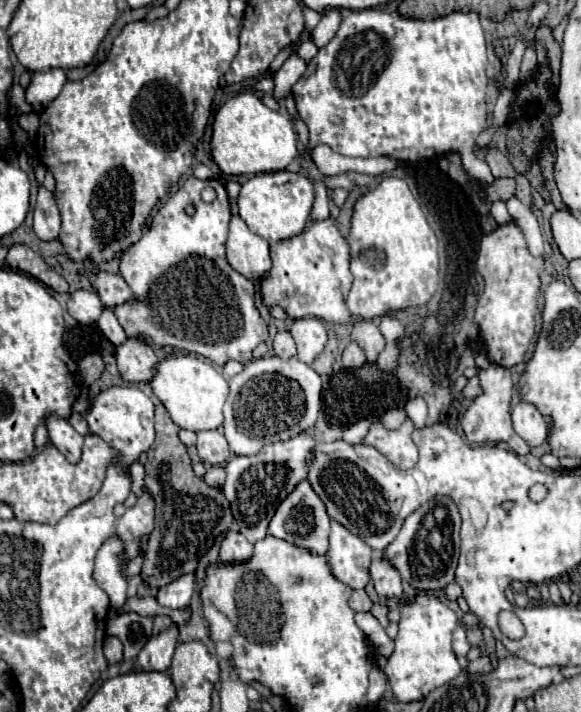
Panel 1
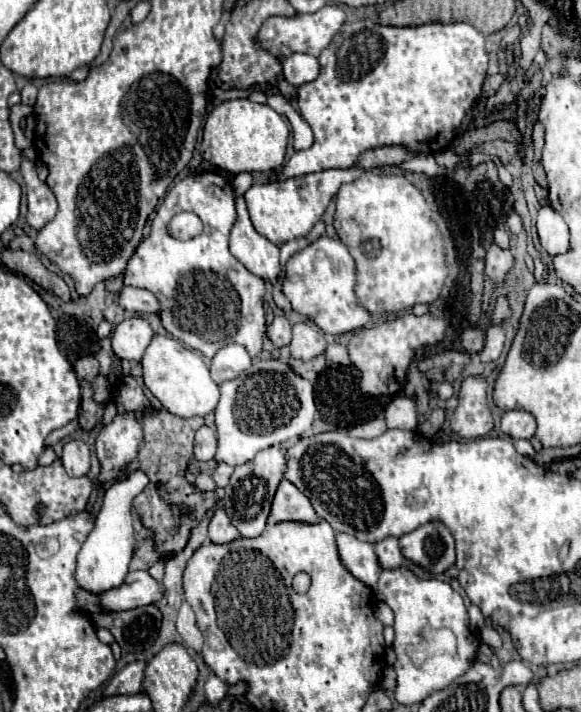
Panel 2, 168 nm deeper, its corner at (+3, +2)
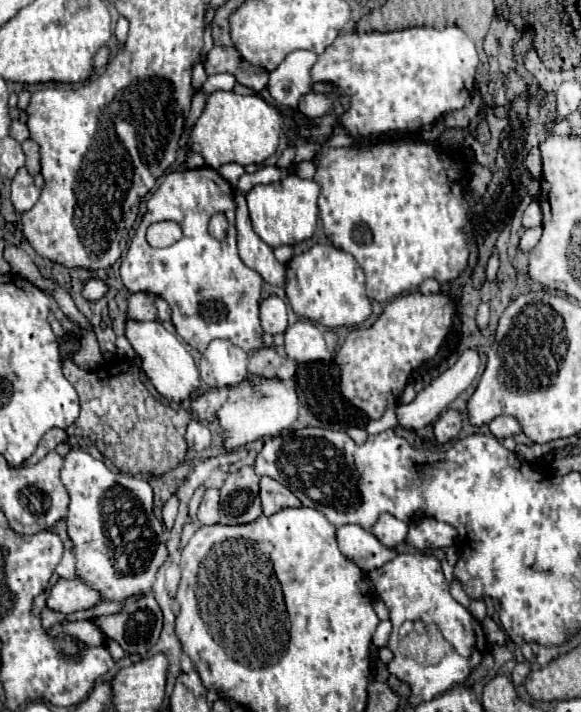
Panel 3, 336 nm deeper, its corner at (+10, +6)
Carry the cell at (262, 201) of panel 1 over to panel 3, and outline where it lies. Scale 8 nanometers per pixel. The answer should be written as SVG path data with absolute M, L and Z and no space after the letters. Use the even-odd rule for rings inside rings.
M290 175L278 183L256 185L246 195L254 231L270 247L296 245L300 241L310 239L314 235L316 223L318 223L318 205L316 205L318 193L320 193L320 187L316 181L300 179L296 175Z

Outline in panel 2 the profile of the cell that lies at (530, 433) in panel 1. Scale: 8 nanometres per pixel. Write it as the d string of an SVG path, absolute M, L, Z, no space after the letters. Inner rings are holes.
M513 409L507 411L501 419L501 429L507 433L511 439L531 439L537 429L537 421L529 411L523 409Z

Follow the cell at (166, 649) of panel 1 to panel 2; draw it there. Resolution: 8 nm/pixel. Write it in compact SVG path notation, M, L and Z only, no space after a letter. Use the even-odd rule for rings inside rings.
M133 661L129 665L125 665L119 673L115 673L109 681L109 685L105 687L105 695L133 695L139 693L143 687L143 677L145 677L145 665L147 661Z

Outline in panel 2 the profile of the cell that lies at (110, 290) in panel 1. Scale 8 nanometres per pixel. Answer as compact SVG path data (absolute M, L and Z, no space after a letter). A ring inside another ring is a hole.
M123 287L117 297L119 305L131 313L157 313L159 303L151 291L137 289L137 287Z

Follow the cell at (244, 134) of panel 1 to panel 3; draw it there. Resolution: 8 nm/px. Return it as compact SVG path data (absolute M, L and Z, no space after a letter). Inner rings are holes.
M214 91L192 129L192 149L202 153L206 165L218 169L226 163L262 163L274 155L280 141L280 113L260 95L236 95L234 91Z

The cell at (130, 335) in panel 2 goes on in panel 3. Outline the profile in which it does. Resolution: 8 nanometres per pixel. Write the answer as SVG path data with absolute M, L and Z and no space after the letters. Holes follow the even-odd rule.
M138 291L138 293L132 293L130 299L128 299L128 317L130 319L136 319L136 321L150 321L150 319L156 319L158 313L156 313L156 305L154 305L154 295L152 293L146 293L146 291Z

